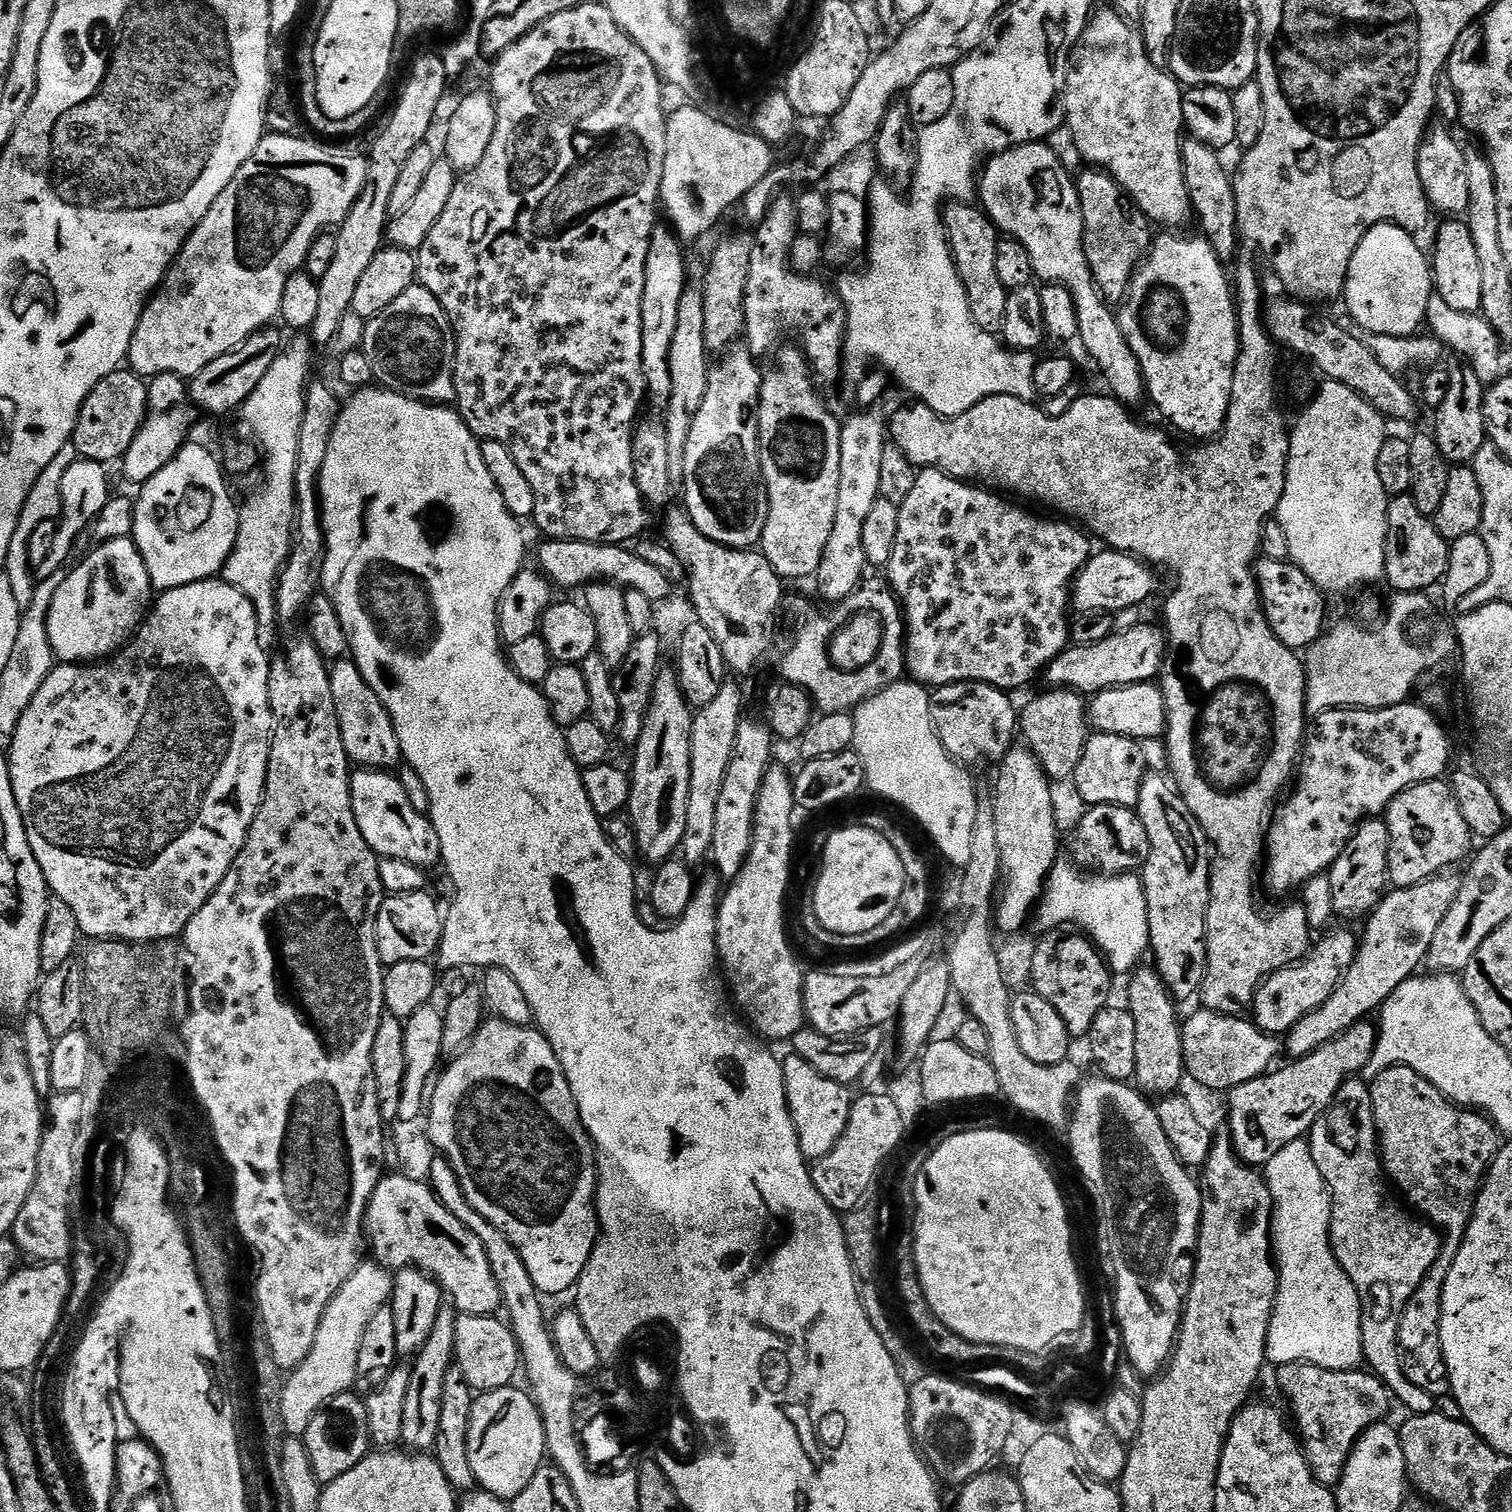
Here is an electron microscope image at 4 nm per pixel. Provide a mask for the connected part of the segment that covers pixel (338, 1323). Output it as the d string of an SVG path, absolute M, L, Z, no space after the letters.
M380 1272L353 1276L338 1289L336 1296L329 1302L310 1354L300 1363L299 1368L291 1373L292 1380L290 1376L284 1390L283 1412L288 1426L307 1424L308 1417L326 1401L337 1396L339 1392L349 1391L357 1383L356 1367L358 1350L362 1346L362 1334L370 1318L392 1299L393 1277Z

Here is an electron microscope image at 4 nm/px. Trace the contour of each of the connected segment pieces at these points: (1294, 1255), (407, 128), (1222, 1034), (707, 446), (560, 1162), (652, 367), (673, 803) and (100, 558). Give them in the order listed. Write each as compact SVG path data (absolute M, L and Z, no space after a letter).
M1307 1139L1292 1140L1266 1163L1266 1179L1272 1195L1272 1246L1278 1269L1276 1305L1268 1327L1267 1359L1273 1365L1307 1362L1324 1368L1354 1368L1364 1360L1364 1329L1362 1301L1356 1287L1344 1273L1343 1266L1332 1253L1328 1227L1332 1217L1332 1198L1318 1162L1312 1157L1312 1145Z
M424 52L413 62L412 69L408 72L408 81L405 82L388 121L372 144L370 187L356 199L356 205L348 211L344 223L339 225L337 232L340 233L335 233L334 236L336 249L332 261L323 276L319 277L318 314L310 329L313 341L316 339L320 344L330 343L335 338L344 315L349 315L358 278L365 273L366 266L385 243L384 223L390 219L388 199L394 190L394 182L398 180L398 170L409 154L425 143L424 135L432 128L432 119L440 108L440 99L448 88L448 79L450 73L443 55L435 56L432 52Z
M1208 1008L1198 1009L1182 1024L1184 1071L1189 1077L1193 1076L1204 1088L1227 1093L1242 1082L1250 1082L1264 1075L1277 1063L1276 1055L1282 1052L1282 1044L1276 1041L1279 1039L1273 1033L1264 1031L1251 1019L1227 1016L1224 1013L1227 1011Z
M733 347L727 353L729 356L721 364L713 363L709 367L706 394L702 398L700 409L697 412L693 412L690 417L690 423L686 429L688 441L684 444L684 501L682 501L682 504L688 513L688 517L692 519L694 527L702 534L706 534L706 538L710 538L719 544L725 544L727 548L746 548L752 550L759 545L764 523L766 522L766 514L768 513L768 491L764 489L764 475L760 472L760 442L755 427L750 423L750 417L753 415L754 409L760 399L762 372L761 369L756 369L756 364L752 361L752 356L746 349L735 348Z
M488 1018L483 1021L463 1051L451 1057L449 1064L452 1065L448 1069L445 1067L439 1073L432 1101L426 1111L428 1136L432 1139L433 1144L431 1147L436 1152L440 1151L437 1153L452 1165L452 1169L456 1171L456 1177L460 1179L464 1196L470 1202L473 1210L482 1214L482 1218L486 1218L486 1222L493 1224L516 1247L522 1262L530 1270L530 1278L534 1282L537 1292L548 1297L556 1296L559 1292L566 1291L567 1288L568 1291L575 1289L598 1235L596 1218L596 1177L598 1173L591 1139L588 1131L584 1129L584 1123L580 1121L580 1111L574 1102L574 1094L570 1090L570 1082L562 1070L562 1062L558 1058L558 1054L554 1054L550 1042L535 1027L514 1025L508 1020L499 1018L492 1018L492 1020Z
M653 227L646 254L646 278L642 294L642 330L644 331L644 366L646 388L656 408L667 405L672 391L672 377L668 375L668 351L674 338L678 302L684 291L684 248L671 227Z
M668 666L661 667L656 673L656 681L652 687L652 700L648 703L648 713L642 726L642 734L634 745L636 757L630 768L630 787L626 792L626 813L632 819L630 829L636 839L639 855L644 855L652 863L659 866L666 860L673 859L675 848L683 845L686 834L686 806L690 798L690 730L692 729L693 709L680 689L680 677Z
M120 536L117 540L106 540L95 546L97 548L72 573L63 577L49 607L49 642L55 657L65 664L96 662L111 657L144 623L144 617L154 603L152 579L135 539Z

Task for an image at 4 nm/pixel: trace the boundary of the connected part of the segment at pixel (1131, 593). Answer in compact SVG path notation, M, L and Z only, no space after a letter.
M1103 550L1097 554L1089 555L1080 573L1074 581L1074 604L1080 612L1110 612L1119 614L1123 608L1132 608L1143 600L1148 600L1156 592L1156 576L1151 572L1149 565L1139 555L1131 552L1118 552L1115 550Z

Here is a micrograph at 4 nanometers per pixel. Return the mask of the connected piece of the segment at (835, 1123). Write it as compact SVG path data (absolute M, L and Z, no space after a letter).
M789 1054L783 1057L782 1063L788 1109L796 1127L800 1149L805 1158L815 1162L833 1148L838 1138L842 1138L854 1096L848 1093L849 1089L845 1085L822 1075L809 1060L801 1056Z

